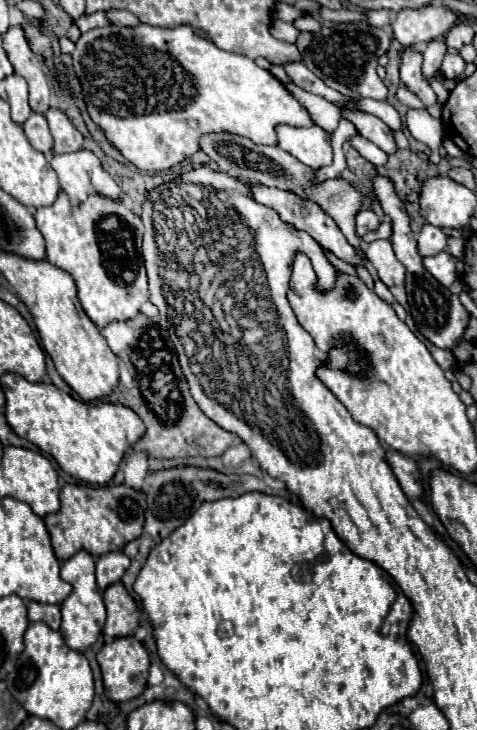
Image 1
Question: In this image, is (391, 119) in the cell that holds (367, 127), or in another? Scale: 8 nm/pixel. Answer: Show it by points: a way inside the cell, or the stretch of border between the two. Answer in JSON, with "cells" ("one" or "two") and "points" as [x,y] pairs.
{"cells":"two","points":[[348,106],[375,115],[392,130]]}

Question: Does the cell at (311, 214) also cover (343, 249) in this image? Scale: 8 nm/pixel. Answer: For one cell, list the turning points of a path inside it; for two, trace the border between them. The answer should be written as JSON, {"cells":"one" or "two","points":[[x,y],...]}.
{"cells":"one","points":[[329,238]]}

